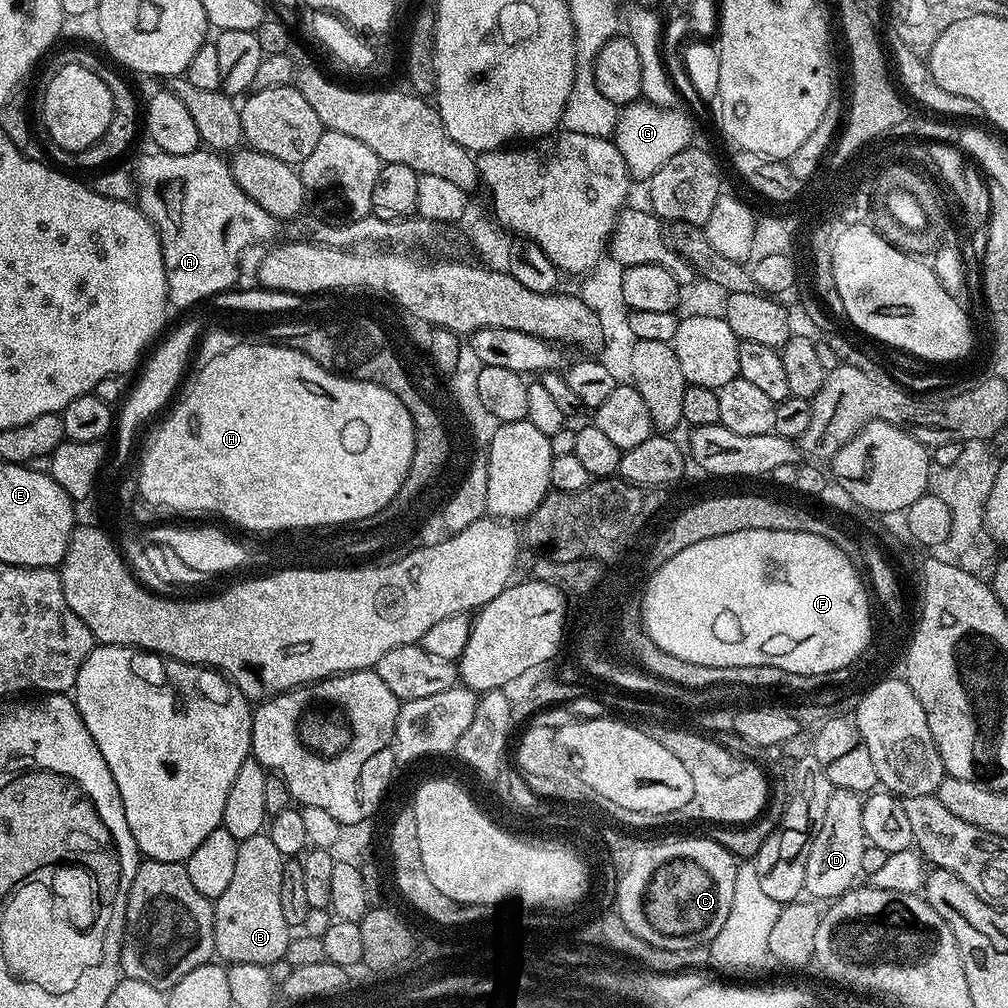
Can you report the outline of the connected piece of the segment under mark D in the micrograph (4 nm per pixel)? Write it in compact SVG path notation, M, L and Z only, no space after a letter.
M833 788L830 802L826 802L826 814L822 818L822 830L814 838L808 851L806 862L806 882L804 892L813 901L831 902L845 896L851 888L857 887L858 881L864 876L862 870L862 854L868 849L866 830L862 830L862 806L864 801L861 793Z

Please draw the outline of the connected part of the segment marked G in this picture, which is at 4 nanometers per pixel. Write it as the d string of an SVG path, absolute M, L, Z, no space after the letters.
M632 6L625 9L624 12L624 28L626 34L631 42L634 44L634 48L638 52L638 58L642 63L642 92L641 95L645 100L636 101L633 104L627 105L620 114L618 122L616 124L614 133L614 143L619 152L626 160L629 175L637 181L645 181L651 179L657 170L661 168L667 161L678 154L682 149L691 145L692 140L692 126L689 120L680 112L676 110L666 110L664 108L658 108L656 106L668 106L674 100L677 101L678 93L672 85L670 75L668 75L667 68L665 66L665 60L662 53L662 39L663 39L663 21L661 17L658 18L657 14L650 8L644 6Z

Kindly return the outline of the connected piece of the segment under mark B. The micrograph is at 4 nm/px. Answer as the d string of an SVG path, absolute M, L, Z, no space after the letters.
M267 834L239 841L230 886L215 897L212 909L215 955L221 961L228 964L270 965L284 959L290 939L290 929L282 914L282 870L285 859Z

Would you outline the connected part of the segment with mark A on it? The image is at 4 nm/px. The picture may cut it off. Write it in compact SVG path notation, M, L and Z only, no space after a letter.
M159 150L151 151L137 162L136 172L134 168L134 196L138 207L151 218L152 225L160 234L160 244L164 248L169 305L173 309L192 308L199 300L208 302L220 292L229 291L228 272L235 270L240 252L255 244L267 245L275 241L278 221L275 216L262 210L262 206L258 206L254 198L246 195L238 182L234 182L229 161L223 155L211 150L197 150L177 156Z

